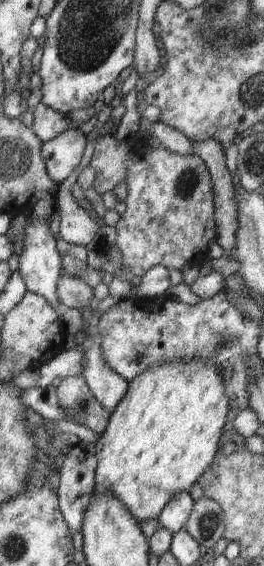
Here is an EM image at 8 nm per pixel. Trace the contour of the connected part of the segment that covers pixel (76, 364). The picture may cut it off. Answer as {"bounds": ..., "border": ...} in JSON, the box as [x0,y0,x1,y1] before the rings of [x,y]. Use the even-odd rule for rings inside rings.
{"bounds":[36,342,84,388],"border":[[[80,342],[72,350],[60,352],[54,359],[44,363],[40,370],[40,379],[36,381],[38,388],[48,388],[52,386],[54,378],[62,378],[70,376],[81,376],[84,371],[82,365],[84,353],[82,353],[82,345]]]}

